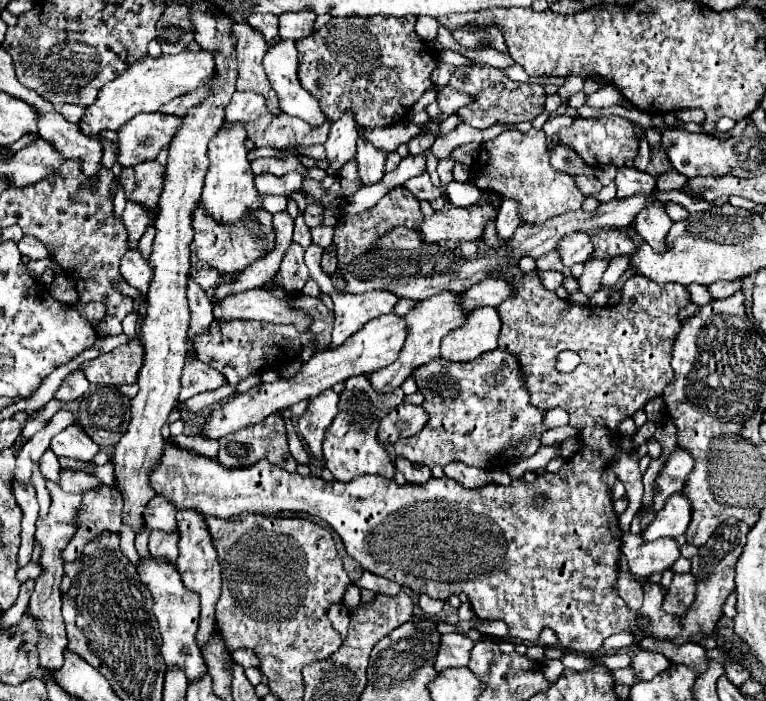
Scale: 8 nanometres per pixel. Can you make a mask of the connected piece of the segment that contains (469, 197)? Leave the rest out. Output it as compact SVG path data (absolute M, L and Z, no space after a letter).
M455 182L447 184L447 198L453 206L471 206L481 198L481 192L469 182Z

